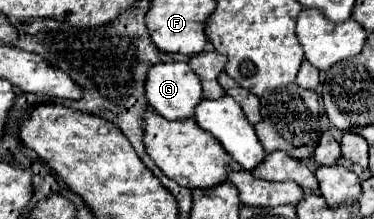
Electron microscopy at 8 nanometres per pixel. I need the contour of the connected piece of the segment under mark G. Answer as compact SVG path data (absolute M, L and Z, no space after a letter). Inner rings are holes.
M159 62L149 68L147 80L145 80L145 96L147 104L165 118L191 118L195 112L195 106L201 102L201 86L199 78L195 78L195 72L185 62Z

